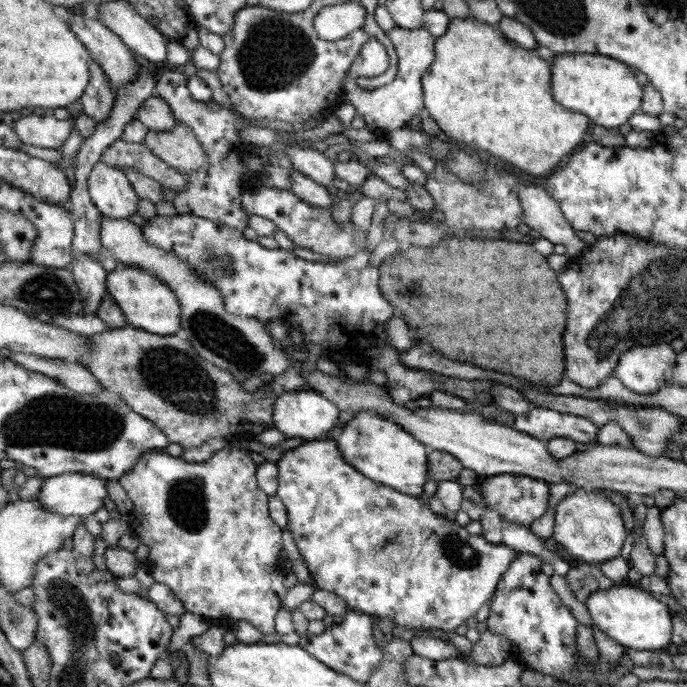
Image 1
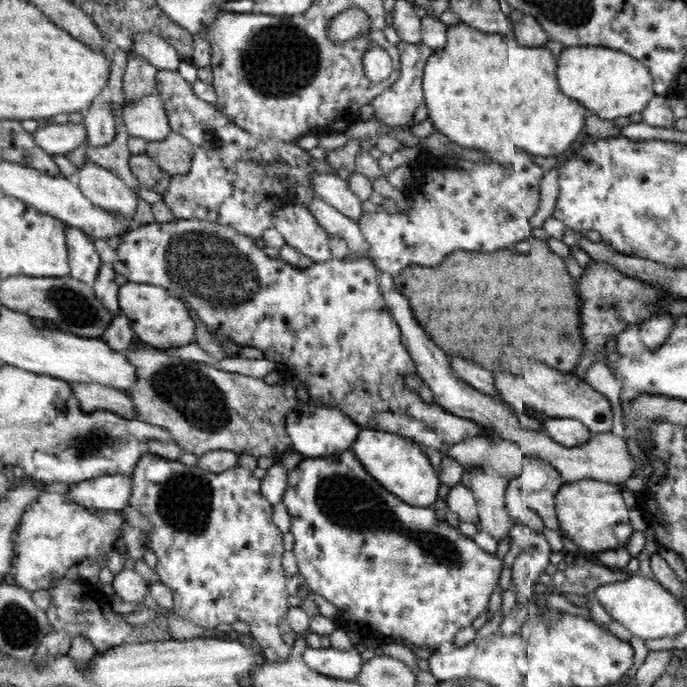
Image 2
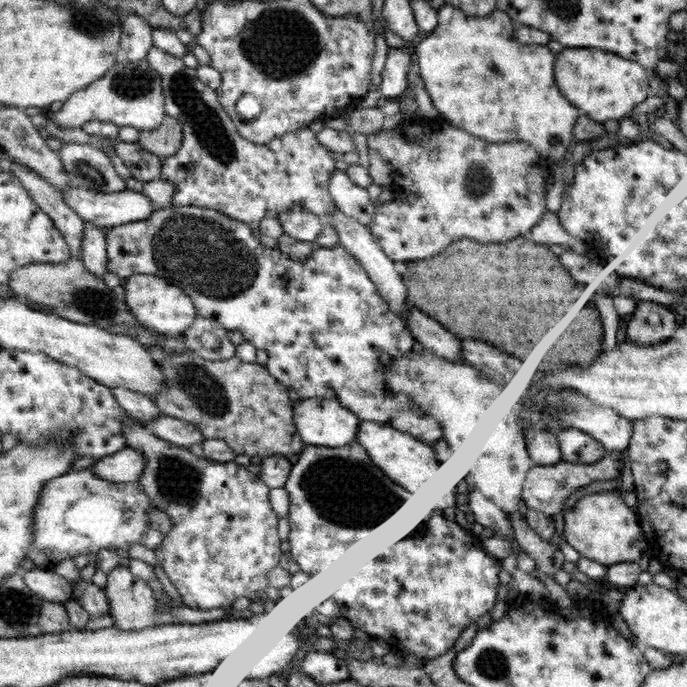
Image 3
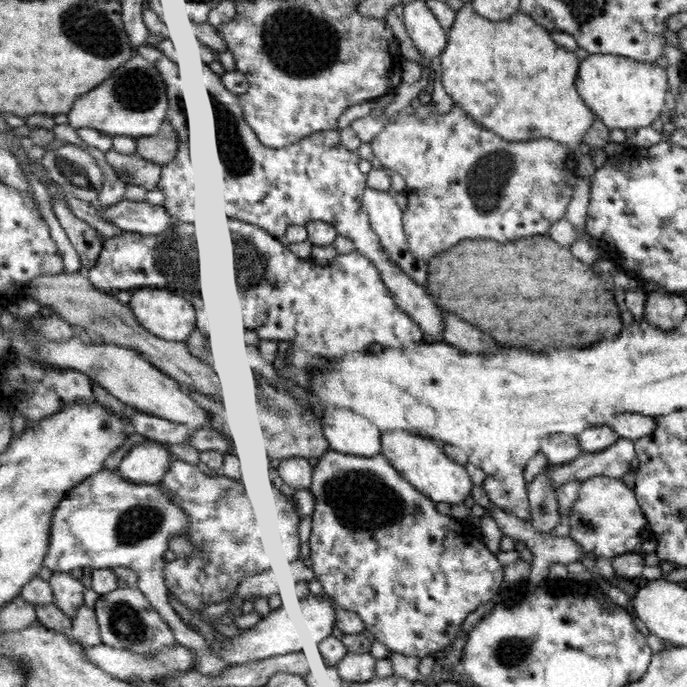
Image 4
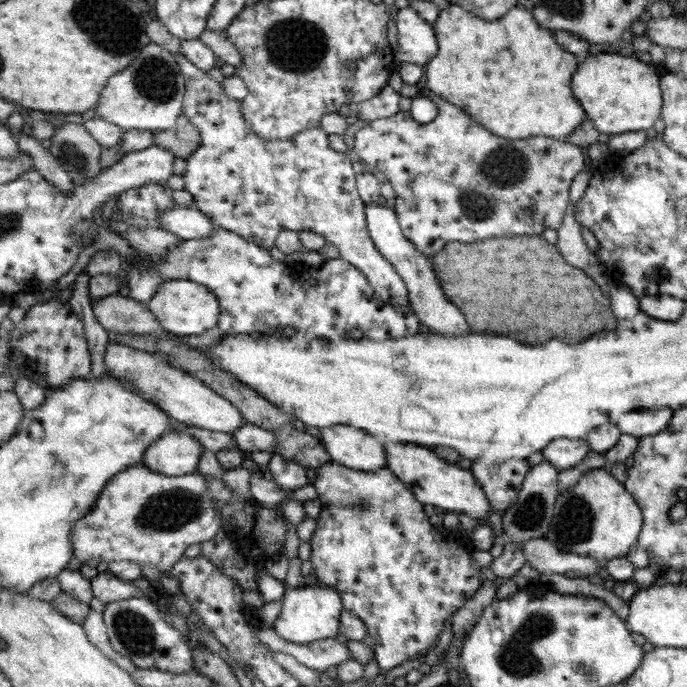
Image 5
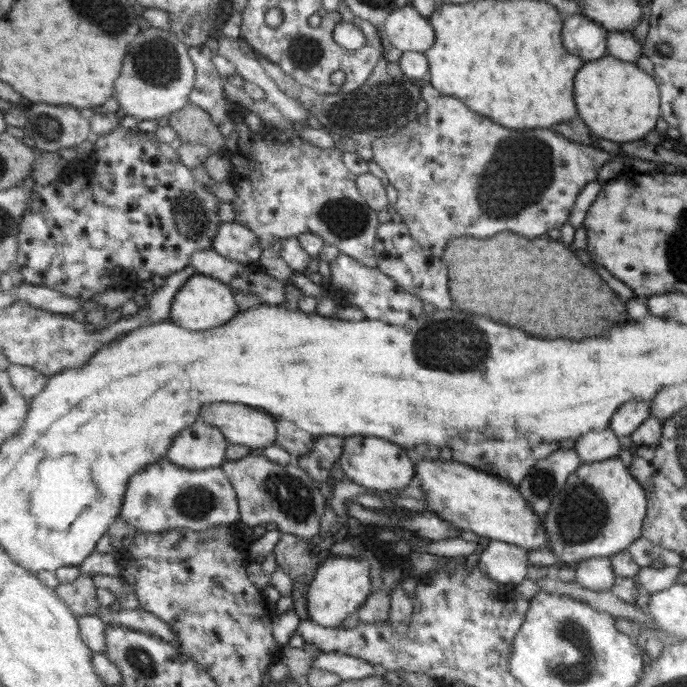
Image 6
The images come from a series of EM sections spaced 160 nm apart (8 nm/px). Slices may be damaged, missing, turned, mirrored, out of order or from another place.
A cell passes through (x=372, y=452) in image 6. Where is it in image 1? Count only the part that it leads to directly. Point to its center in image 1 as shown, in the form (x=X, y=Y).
(x=303, y=414)

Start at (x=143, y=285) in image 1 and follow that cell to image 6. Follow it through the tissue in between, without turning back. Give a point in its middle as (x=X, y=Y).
(x=202, y=303)

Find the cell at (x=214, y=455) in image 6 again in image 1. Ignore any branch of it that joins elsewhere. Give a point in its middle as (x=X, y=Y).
(x=70, y=495)

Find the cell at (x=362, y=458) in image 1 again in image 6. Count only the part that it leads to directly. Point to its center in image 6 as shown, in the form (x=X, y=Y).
(x=473, y=502)

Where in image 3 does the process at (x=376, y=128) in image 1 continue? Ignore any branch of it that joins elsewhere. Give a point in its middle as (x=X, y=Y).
(x=394, y=82)

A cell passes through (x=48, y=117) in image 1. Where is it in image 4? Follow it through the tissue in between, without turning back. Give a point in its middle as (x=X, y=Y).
(x=133, y=103)

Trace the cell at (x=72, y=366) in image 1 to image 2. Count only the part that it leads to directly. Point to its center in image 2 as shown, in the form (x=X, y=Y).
(x=91, y=396)

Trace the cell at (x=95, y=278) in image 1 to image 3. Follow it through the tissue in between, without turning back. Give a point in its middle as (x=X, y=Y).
(x=48, y=198)

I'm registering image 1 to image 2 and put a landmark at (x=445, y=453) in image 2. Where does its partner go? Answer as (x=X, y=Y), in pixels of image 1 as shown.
(x=444, y=444)

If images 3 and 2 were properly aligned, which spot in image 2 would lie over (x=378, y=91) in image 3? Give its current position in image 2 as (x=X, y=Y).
(x=385, y=106)

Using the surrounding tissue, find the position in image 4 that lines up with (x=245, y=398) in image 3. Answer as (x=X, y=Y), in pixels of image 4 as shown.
(x=264, y=398)

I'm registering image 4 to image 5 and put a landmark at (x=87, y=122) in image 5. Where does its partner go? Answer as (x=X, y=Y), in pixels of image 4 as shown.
(x=76, y=125)

